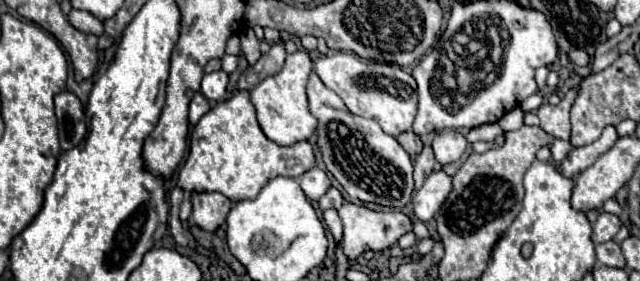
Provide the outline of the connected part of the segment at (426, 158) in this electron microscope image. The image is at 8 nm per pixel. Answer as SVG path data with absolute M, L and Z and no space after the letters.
M424 146L424 150L418 154L416 162L414 162L414 192L418 192L426 180L426 176L434 170L436 160L434 160L434 152L430 146Z

